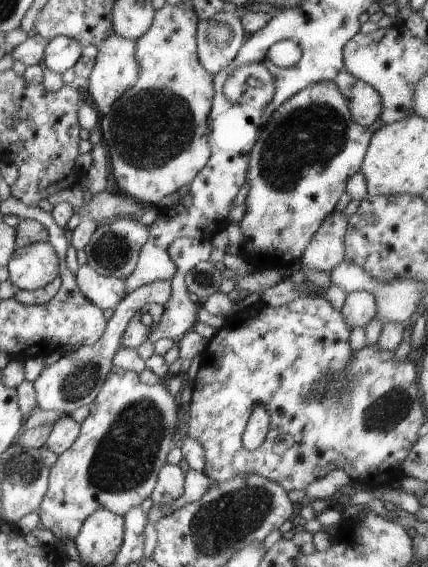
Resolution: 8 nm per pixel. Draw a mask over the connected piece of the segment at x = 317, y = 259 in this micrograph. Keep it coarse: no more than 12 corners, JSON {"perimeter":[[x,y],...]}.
{"perimeter":[[328,215],[300,257],[331,273],[344,260],[348,218]]}

